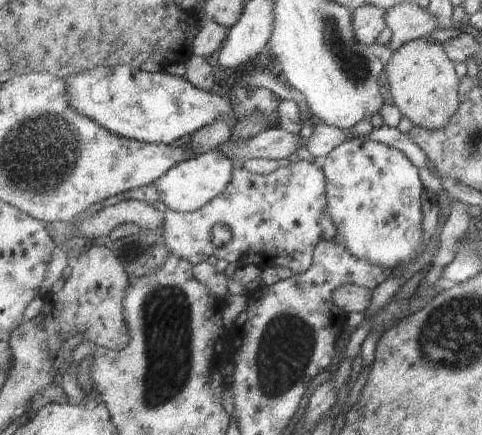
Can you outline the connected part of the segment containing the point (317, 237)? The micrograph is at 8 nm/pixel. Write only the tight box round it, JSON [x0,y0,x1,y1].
[164,160,337,274]

